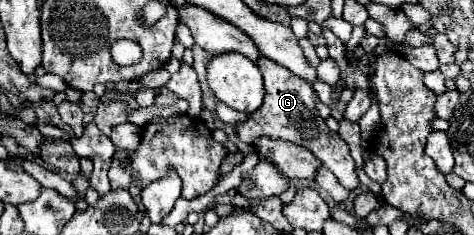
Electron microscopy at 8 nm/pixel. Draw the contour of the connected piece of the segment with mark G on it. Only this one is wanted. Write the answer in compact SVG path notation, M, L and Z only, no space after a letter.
M267 57L259 59L257 65L263 73L267 93L265 93L263 105L255 113L251 113L245 123L235 125L239 139L247 145L253 145L255 139L269 137L269 139L283 139L299 147L305 147L339 179L343 187L347 187L347 191L357 189L359 179L355 173L355 161L349 155L349 145L337 133L331 133L329 127L325 125L325 119L319 117L315 109L315 99L313 99L313 87L309 83L303 83L303 79L299 79L297 75L291 75L285 67L277 65L275 61Z

